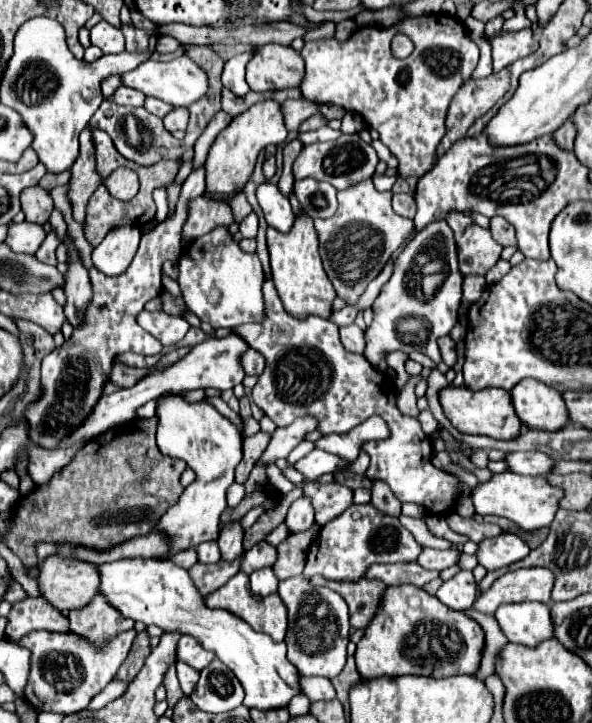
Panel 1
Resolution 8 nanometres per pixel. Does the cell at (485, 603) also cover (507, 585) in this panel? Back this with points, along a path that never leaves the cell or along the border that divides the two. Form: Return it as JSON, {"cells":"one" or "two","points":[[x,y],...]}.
{"cells":"one","points":[[495,594]]}

